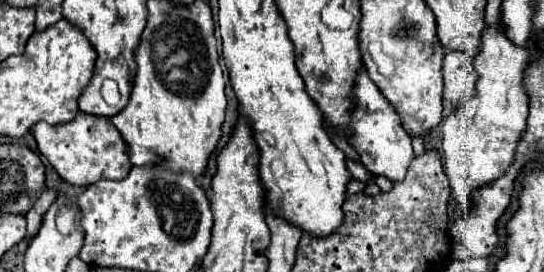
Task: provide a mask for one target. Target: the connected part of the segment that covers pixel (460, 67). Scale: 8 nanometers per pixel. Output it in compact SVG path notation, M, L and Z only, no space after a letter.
M448 50L444 56L444 98L462 104L476 93L478 74L473 66L473 58L460 50Z

